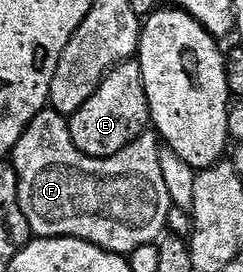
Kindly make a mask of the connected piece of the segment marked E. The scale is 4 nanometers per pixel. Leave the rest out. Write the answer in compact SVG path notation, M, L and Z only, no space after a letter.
M136 58L120 60L99 82L99 86L67 117L71 142L83 154L88 156L110 156L127 142L131 142L143 131L146 131L149 119L149 103L143 90L143 74Z

